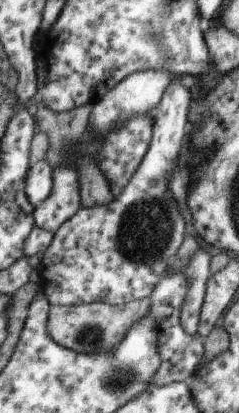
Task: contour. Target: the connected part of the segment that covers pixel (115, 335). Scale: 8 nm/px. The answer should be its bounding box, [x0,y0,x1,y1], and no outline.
[47,296,152,354]

